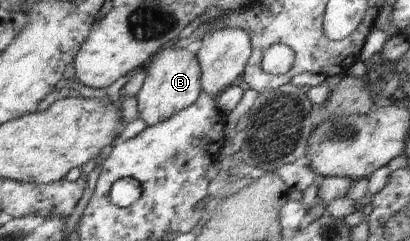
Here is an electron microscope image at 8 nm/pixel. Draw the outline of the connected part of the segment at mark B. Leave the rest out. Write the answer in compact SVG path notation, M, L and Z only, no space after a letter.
M167 46L153 57L144 66L147 76L143 88L136 96L138 98L138 112L147 126L162 123L186 110L197 102L202 90L202 64L196 54L182 48Z

